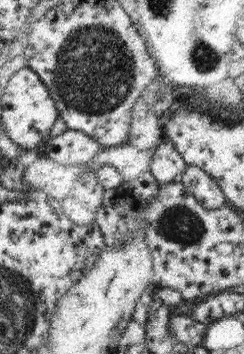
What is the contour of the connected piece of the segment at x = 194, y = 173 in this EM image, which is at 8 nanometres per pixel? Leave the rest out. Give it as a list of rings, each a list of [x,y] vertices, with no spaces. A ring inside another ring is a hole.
[[[188,165],[181,182],[206,208],[221,208],[227,203],[218,181],[199,166]]]

